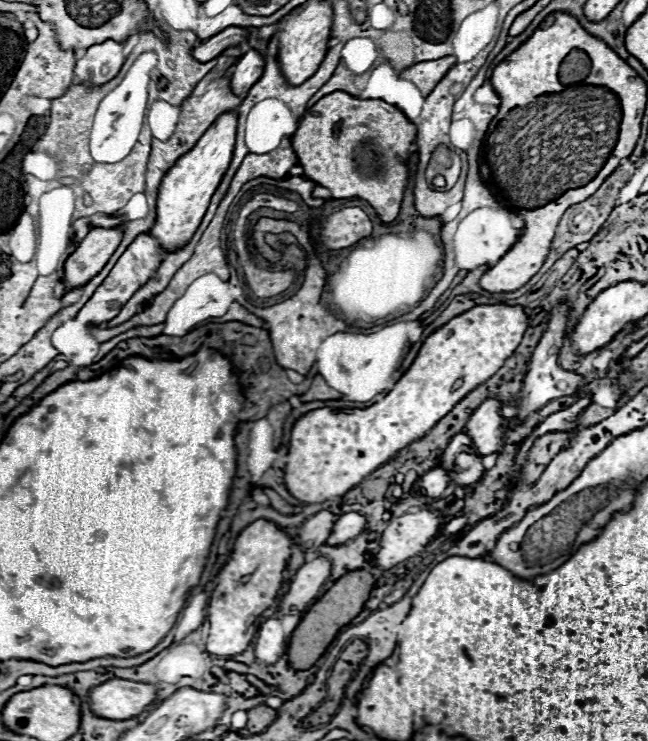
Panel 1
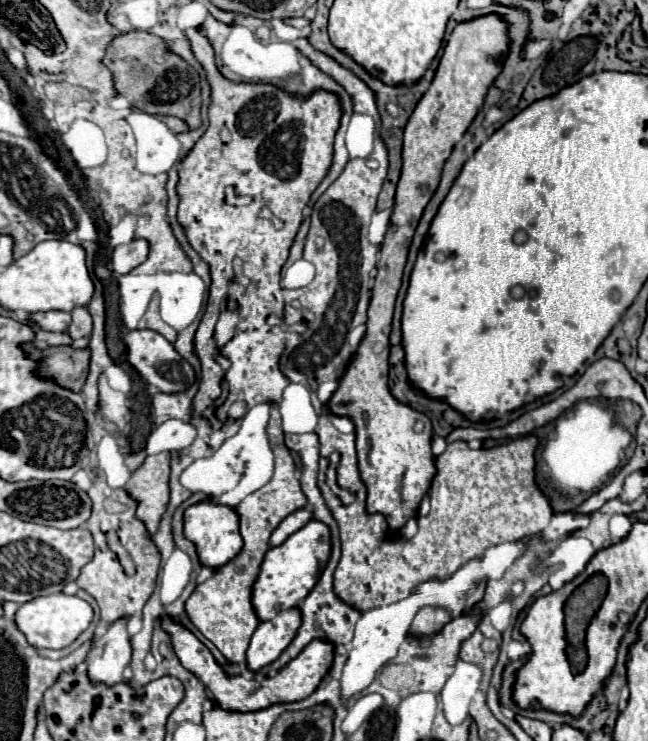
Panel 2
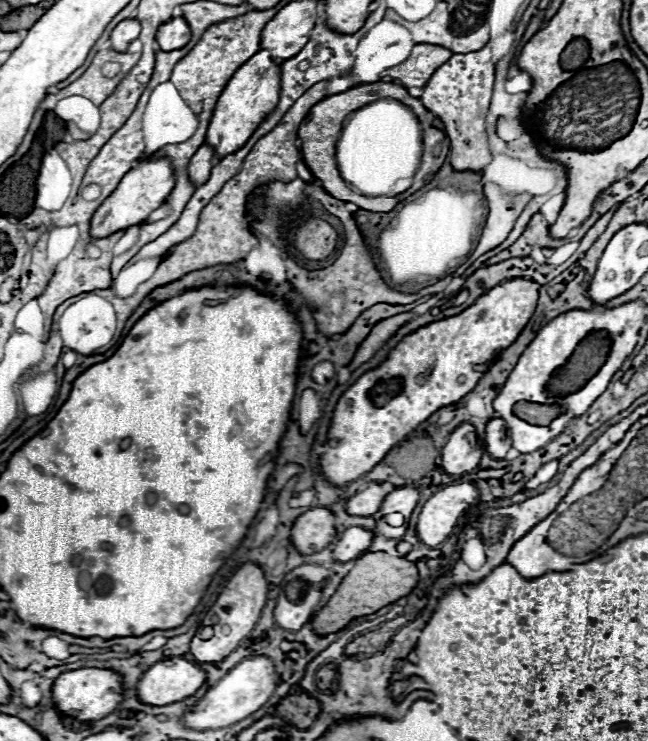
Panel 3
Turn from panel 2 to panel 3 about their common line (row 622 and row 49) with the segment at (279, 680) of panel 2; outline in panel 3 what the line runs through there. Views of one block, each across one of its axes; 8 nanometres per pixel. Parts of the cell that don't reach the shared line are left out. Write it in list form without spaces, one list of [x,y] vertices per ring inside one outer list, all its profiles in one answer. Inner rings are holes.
[[[172,18],[170,22],[162,24],[156,34],[160,50],[180,50],[190,42],[190,38],[192,30],[184,18]]]

